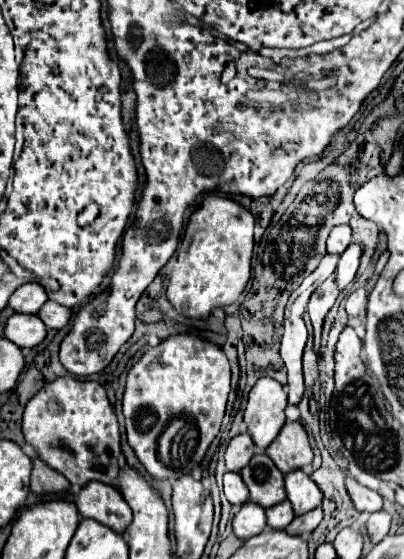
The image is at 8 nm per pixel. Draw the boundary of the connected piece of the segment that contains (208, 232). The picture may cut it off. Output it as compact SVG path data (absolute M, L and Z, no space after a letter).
M208 196L190 216L178 246L176 270L168 284L168 302L186 318L204 320L216 308L234 304L246 290L252 274L254 216L230 198Z

